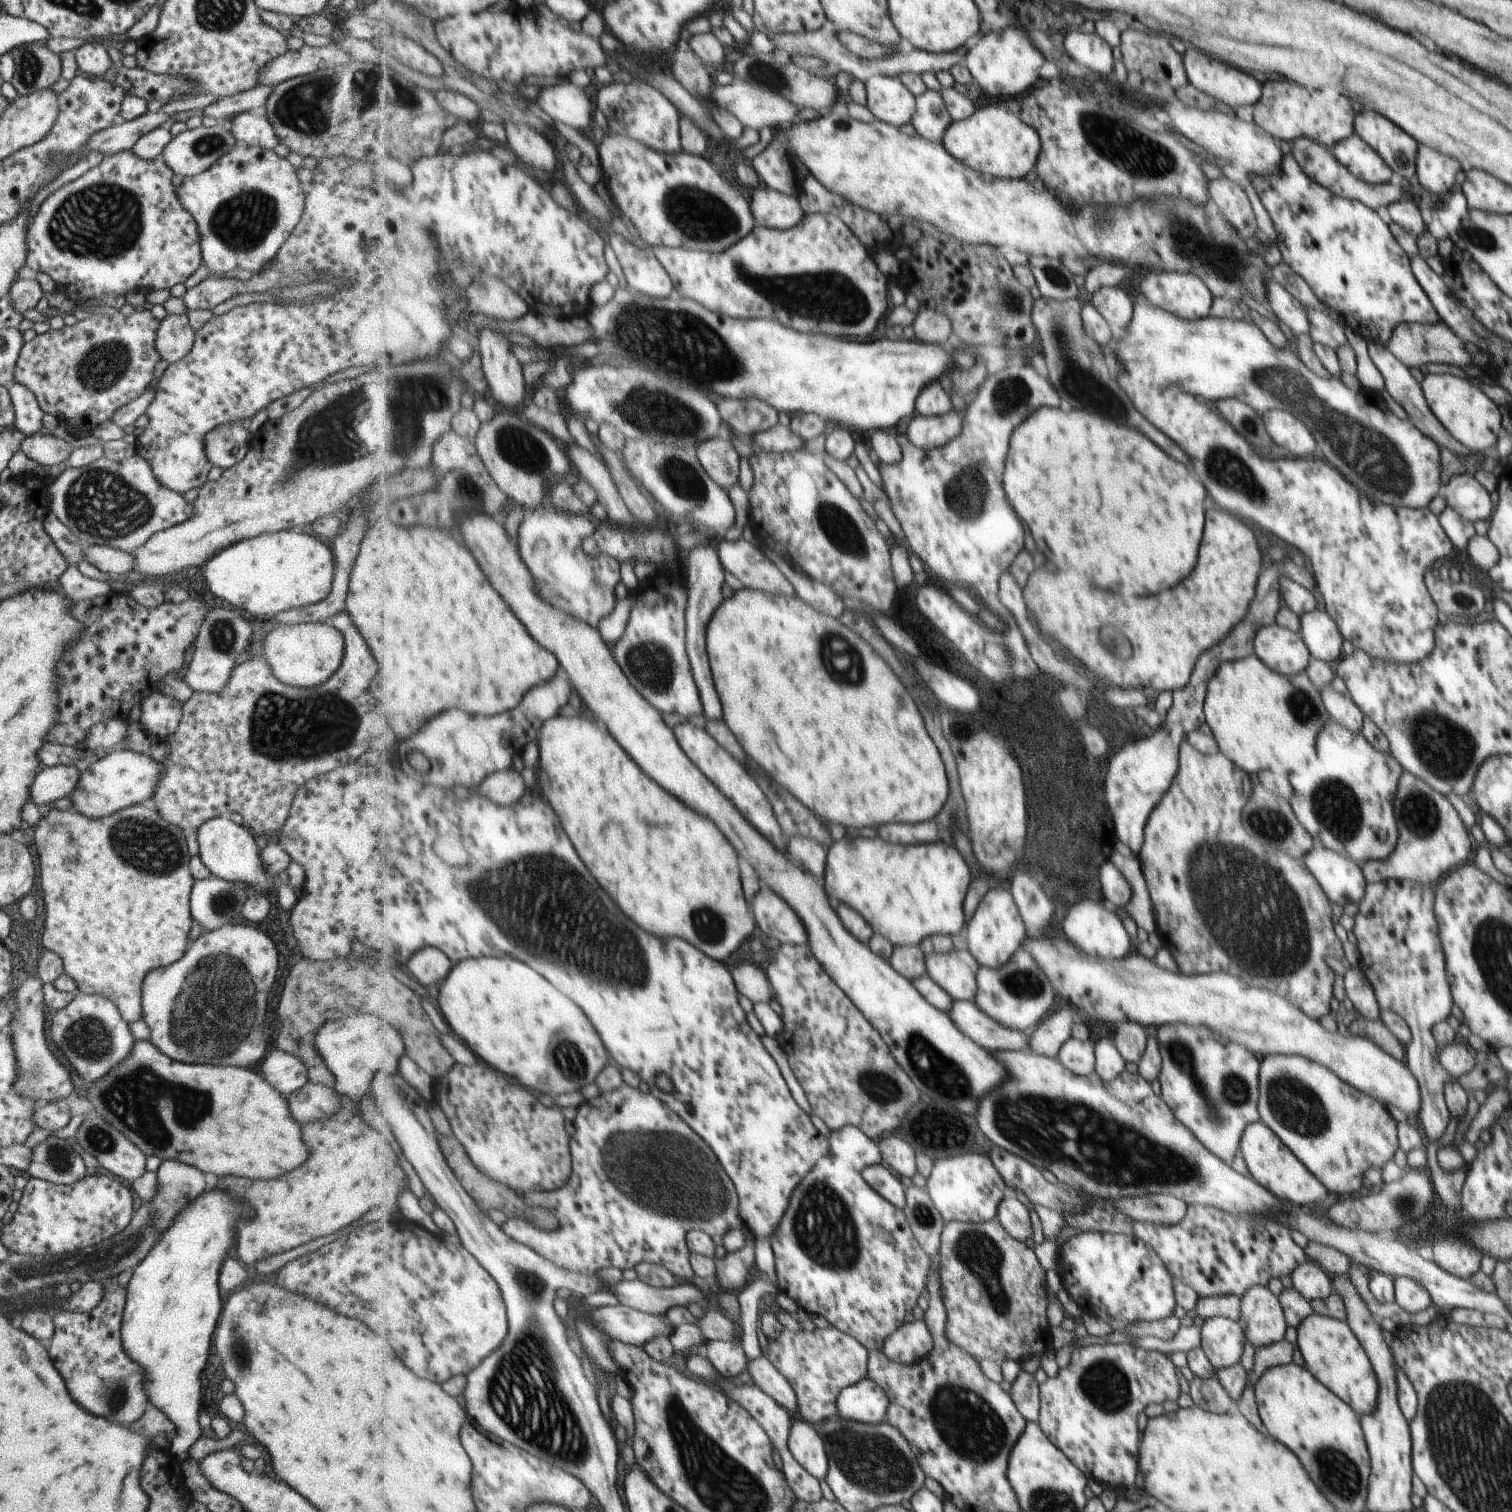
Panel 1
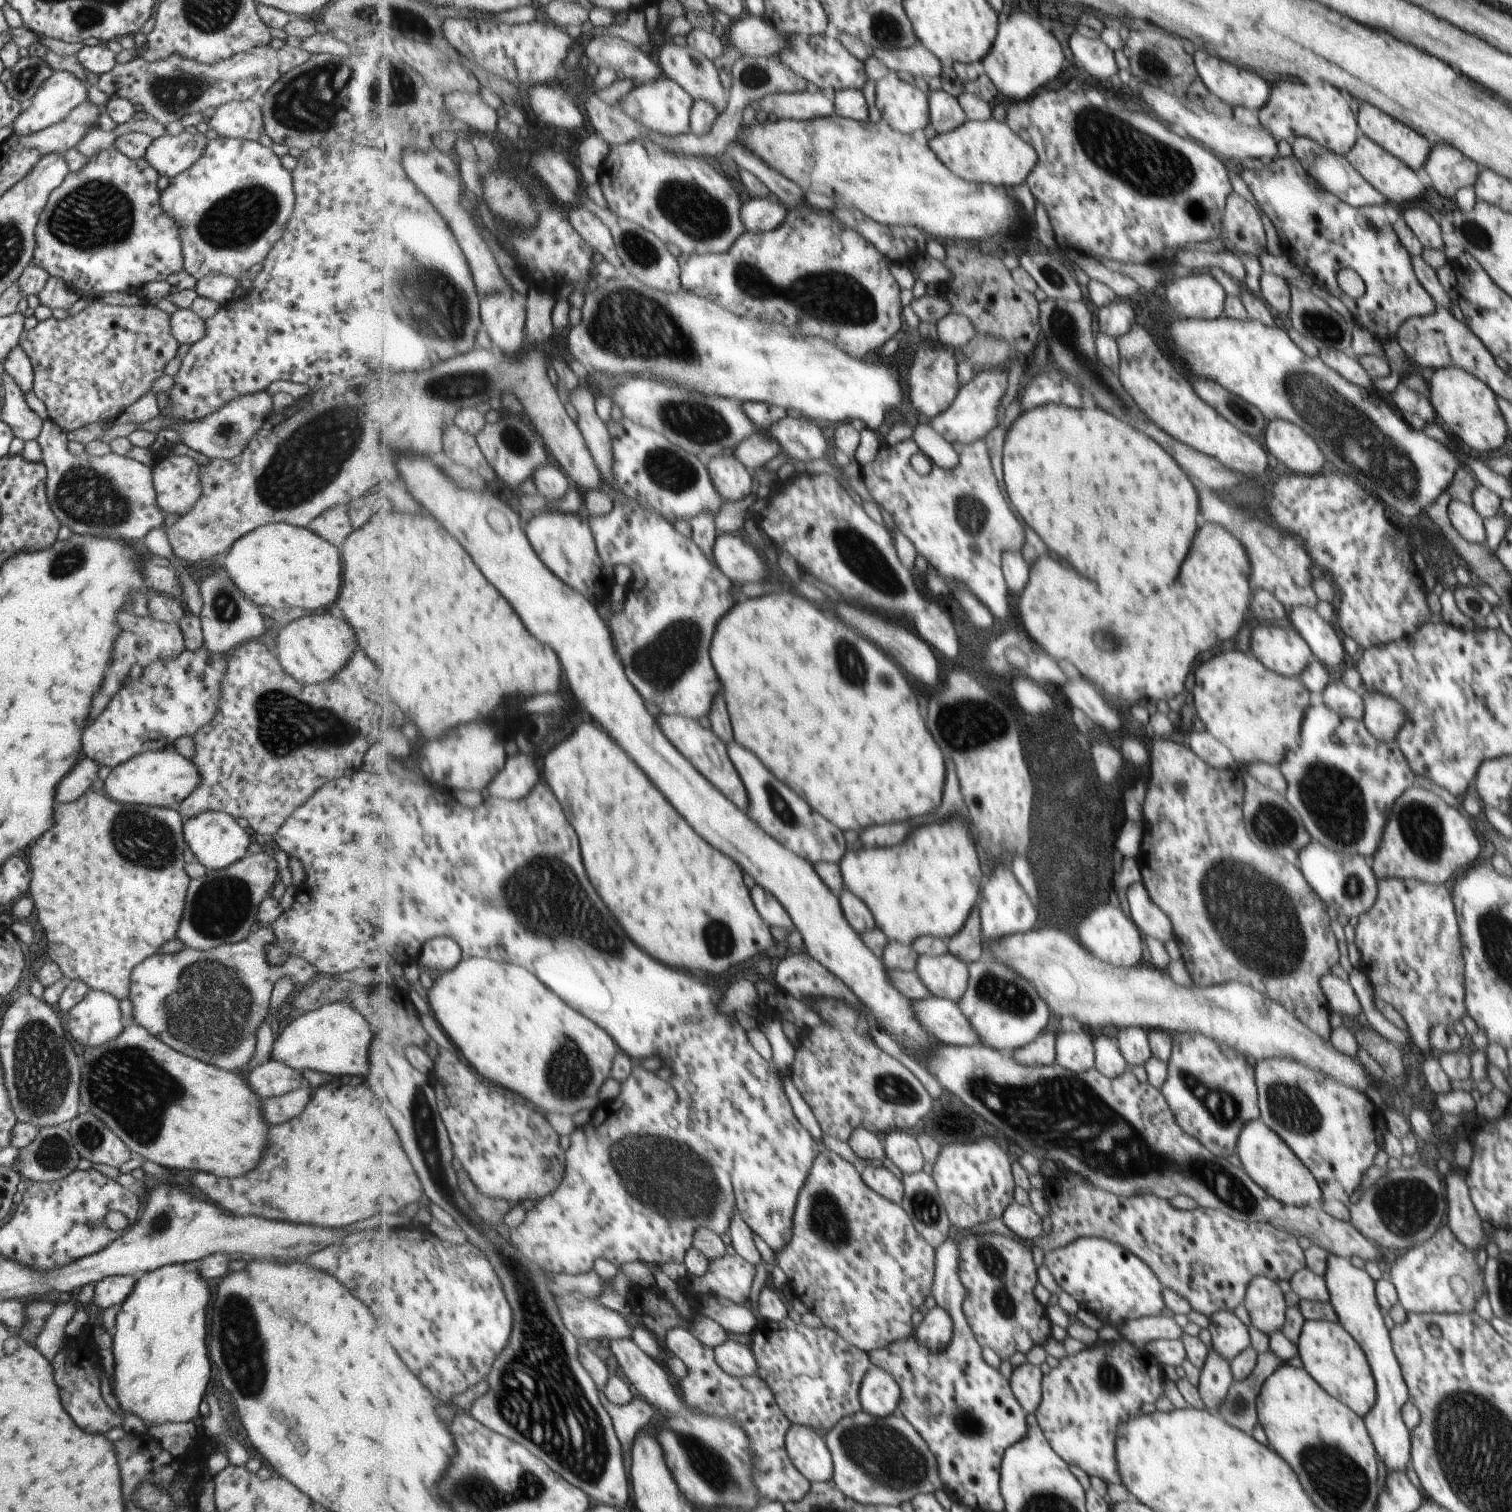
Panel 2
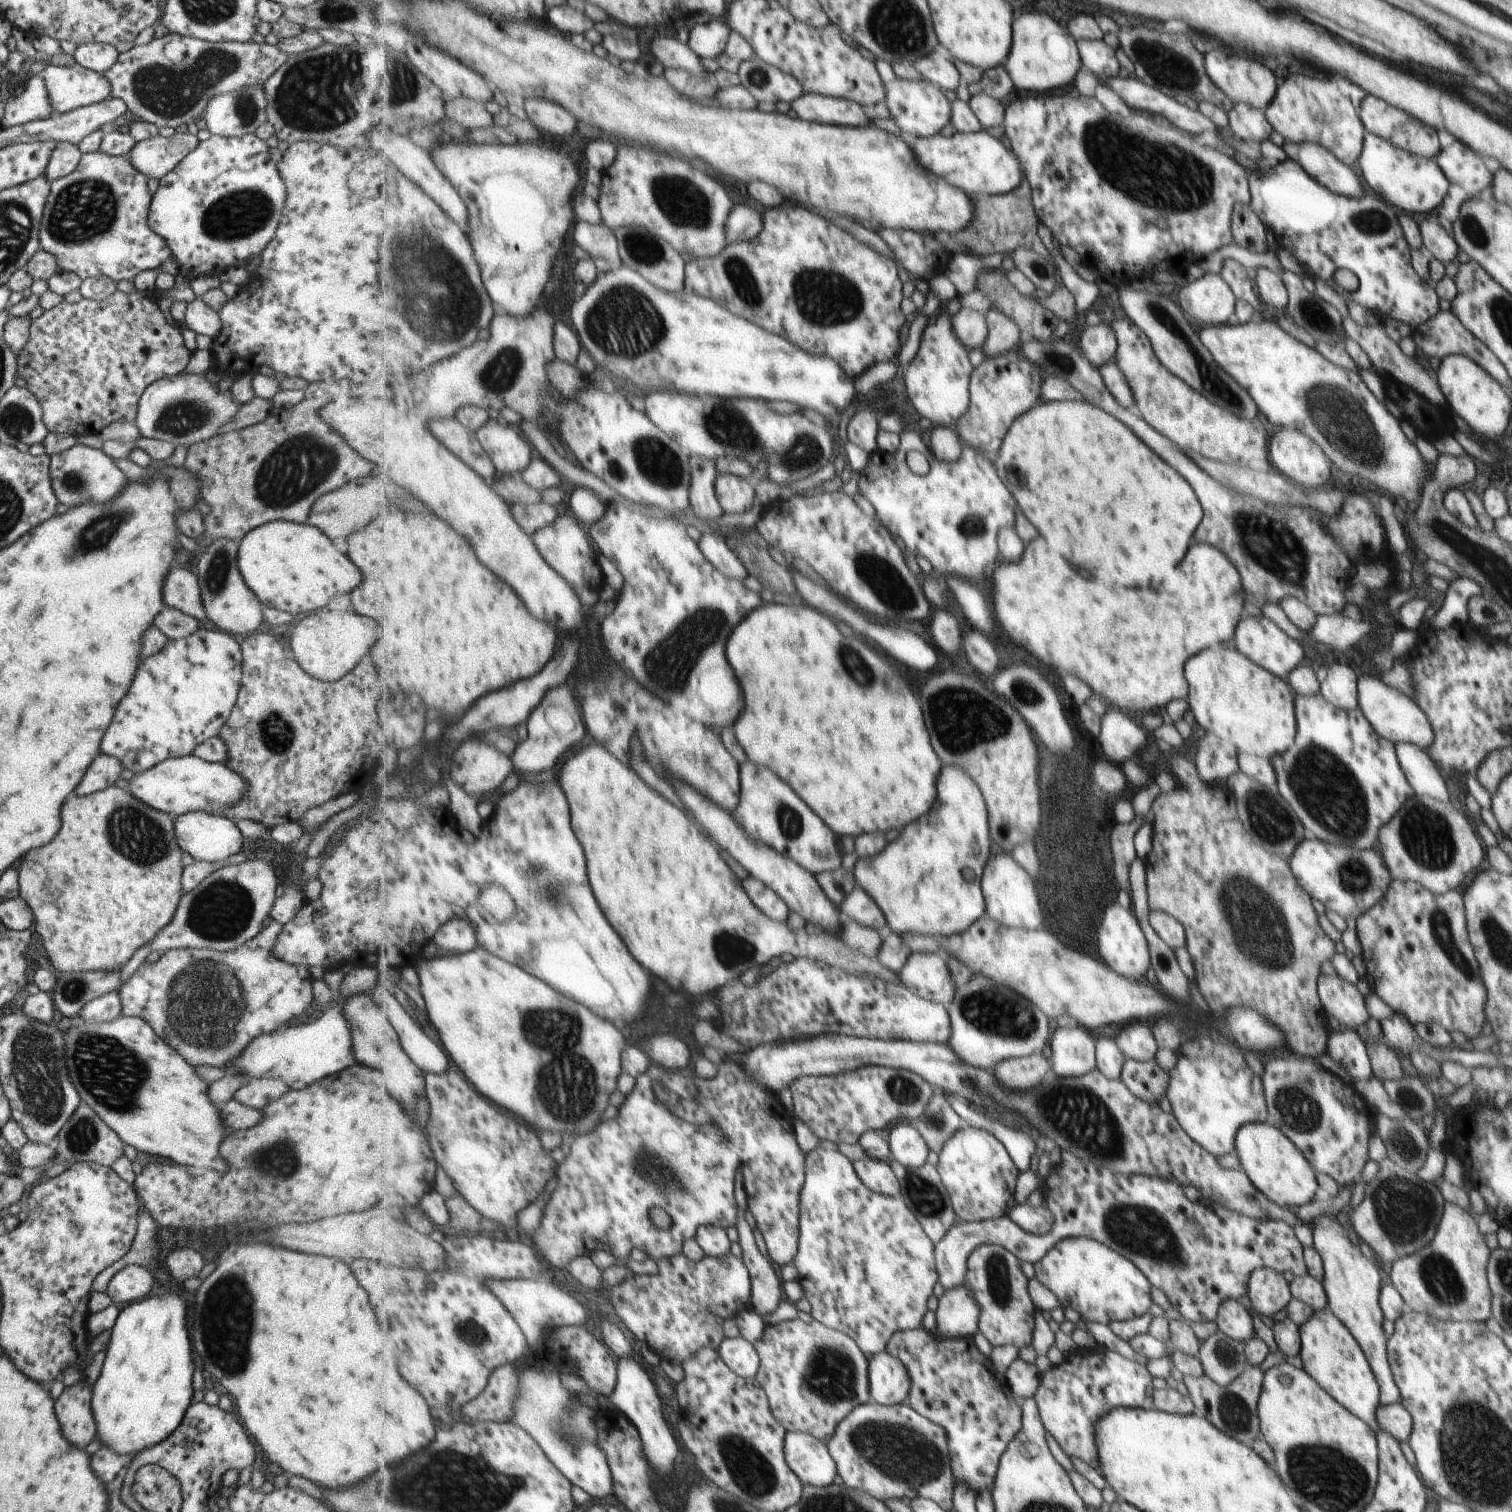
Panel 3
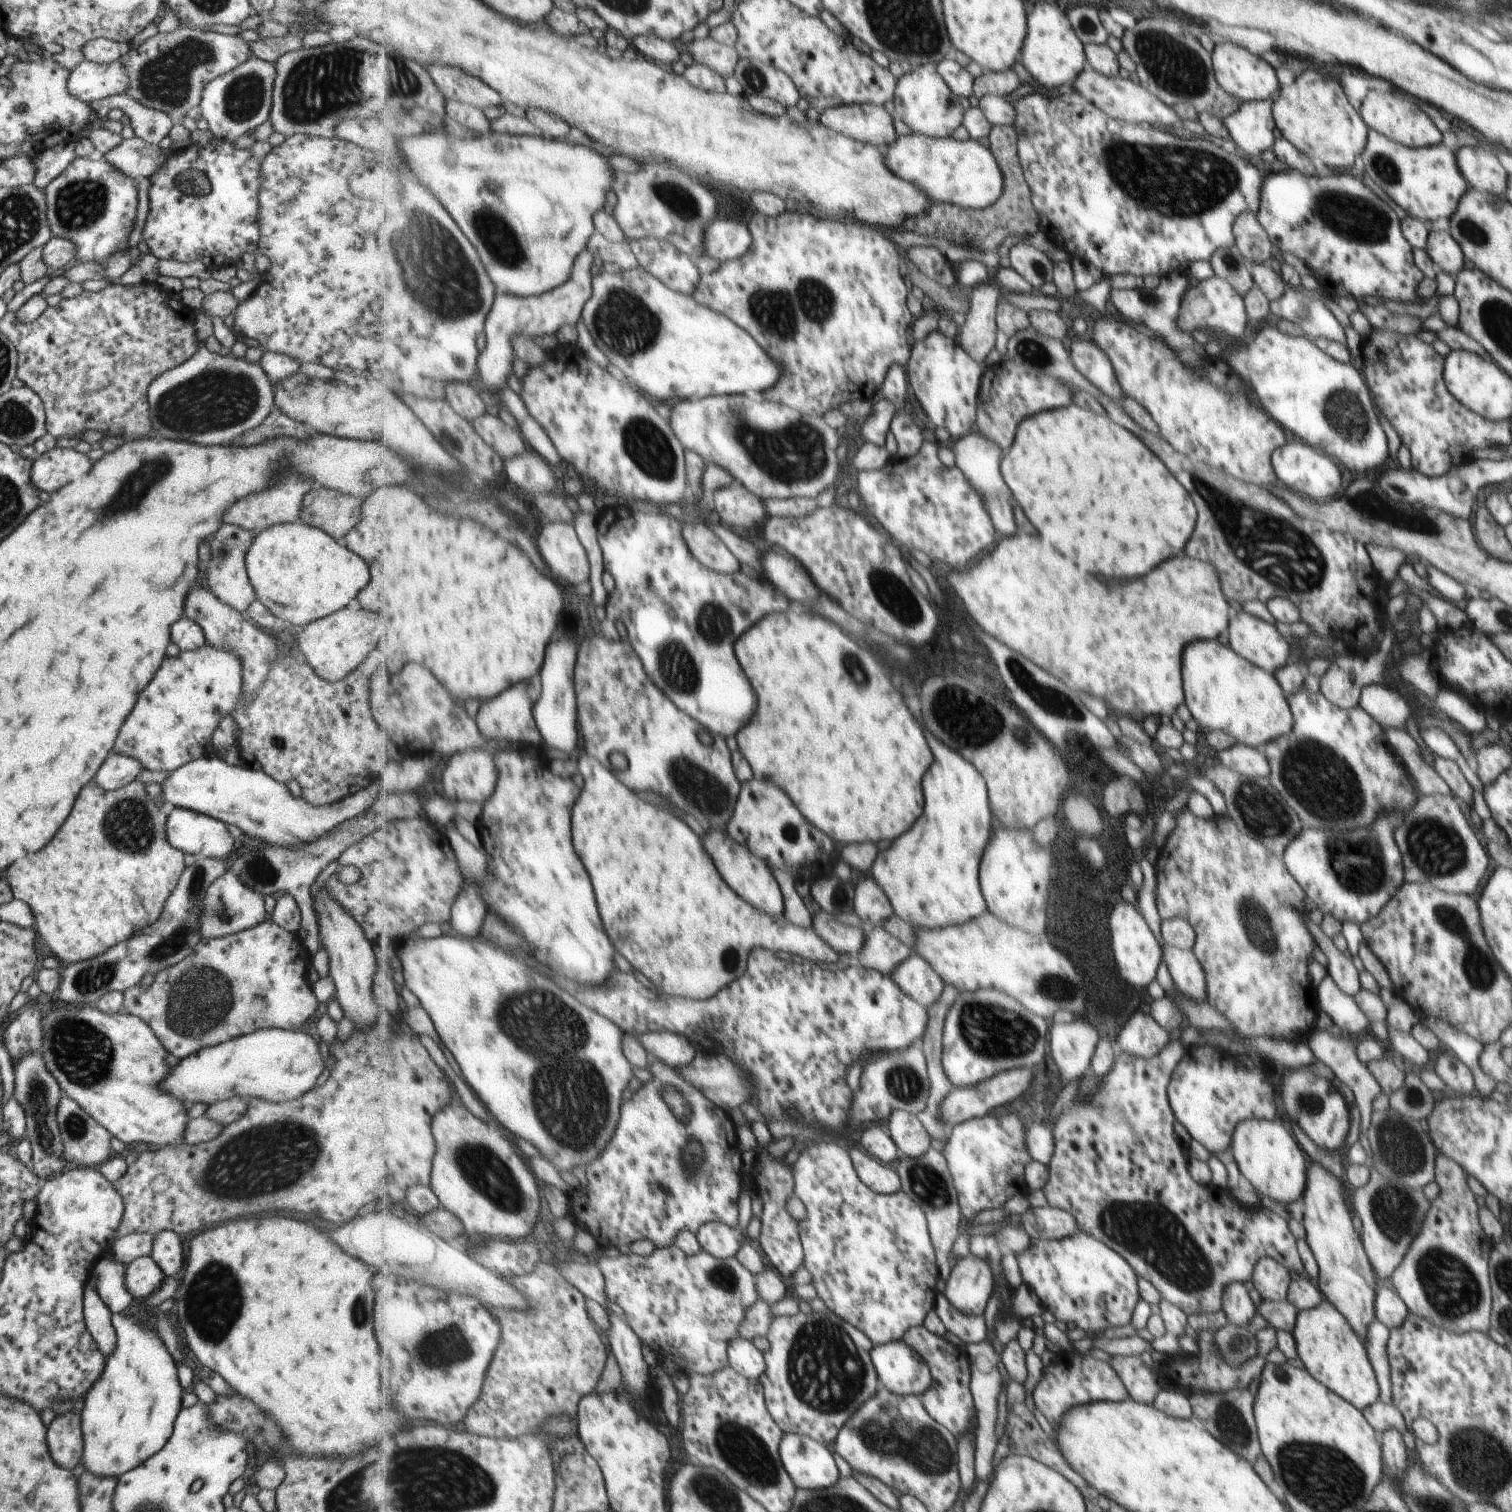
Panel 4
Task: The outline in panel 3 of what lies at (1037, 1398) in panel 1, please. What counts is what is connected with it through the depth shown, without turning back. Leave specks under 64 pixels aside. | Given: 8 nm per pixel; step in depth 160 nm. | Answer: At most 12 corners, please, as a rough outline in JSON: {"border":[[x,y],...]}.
{"border":[[1018,1356],[1003,1375],[1019,1400],[1035,1397],[1041,1373]]}

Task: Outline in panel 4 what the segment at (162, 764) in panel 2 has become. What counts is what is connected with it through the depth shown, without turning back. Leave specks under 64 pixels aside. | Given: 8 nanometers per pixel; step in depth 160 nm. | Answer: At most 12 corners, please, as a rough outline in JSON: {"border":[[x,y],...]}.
{"border":[[212,752],[171,771],[156,802],[284,849],[371,807],[377,784],[316,807]]}

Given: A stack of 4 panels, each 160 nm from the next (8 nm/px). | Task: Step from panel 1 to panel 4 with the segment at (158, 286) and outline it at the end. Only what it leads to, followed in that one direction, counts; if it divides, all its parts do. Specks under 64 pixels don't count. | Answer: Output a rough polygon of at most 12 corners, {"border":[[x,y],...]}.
{"border":[[102,156],[45,185],[52,236],[83,263],[127,251],[136,182]]}

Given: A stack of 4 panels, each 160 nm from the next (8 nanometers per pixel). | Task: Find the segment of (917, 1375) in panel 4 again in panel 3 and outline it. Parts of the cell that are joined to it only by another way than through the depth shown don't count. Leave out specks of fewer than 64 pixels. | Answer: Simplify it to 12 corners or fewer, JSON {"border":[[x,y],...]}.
{"border":[[899,1357],[870,1359],[873,1401],[908,1402],[912,1378]]}

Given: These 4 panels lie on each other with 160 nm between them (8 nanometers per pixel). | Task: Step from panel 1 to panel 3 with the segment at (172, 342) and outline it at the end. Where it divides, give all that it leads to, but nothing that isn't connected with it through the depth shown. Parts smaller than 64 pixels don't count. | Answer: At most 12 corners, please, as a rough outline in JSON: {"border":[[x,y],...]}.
{"border":[[199,296],[185,307],[184,324],[212,338],[221,321]]}

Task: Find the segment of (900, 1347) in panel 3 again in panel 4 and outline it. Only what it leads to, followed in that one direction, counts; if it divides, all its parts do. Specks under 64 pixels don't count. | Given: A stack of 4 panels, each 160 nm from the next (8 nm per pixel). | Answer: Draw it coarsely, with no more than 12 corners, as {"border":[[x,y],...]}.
{"border":[[925,1326],[903,1341],[927,1360],[922,1396],[957,1438],[977,1438],[967,1349]]}

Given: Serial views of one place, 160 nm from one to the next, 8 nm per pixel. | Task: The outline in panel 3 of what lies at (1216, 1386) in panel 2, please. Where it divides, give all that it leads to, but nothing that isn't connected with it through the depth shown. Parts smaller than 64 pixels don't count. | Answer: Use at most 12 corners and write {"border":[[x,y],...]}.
{"border":[[1217,1330],[1200,1342],[1202,1371],[1227,1386],[1247,1365],[1244,1343]]}

